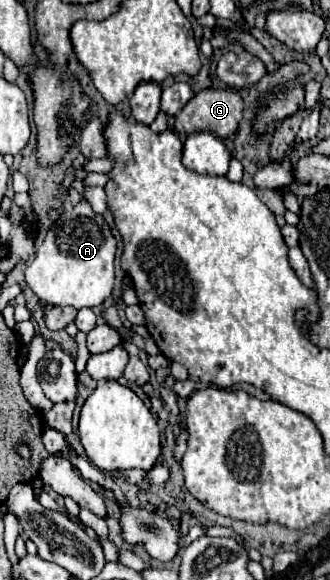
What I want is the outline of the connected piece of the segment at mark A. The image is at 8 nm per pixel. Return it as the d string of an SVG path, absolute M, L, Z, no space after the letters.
M85 199L65 211L47 231L35 259L25 269L25 281L31 291L49 305L97 307L113 291L117 241L103 215L95 213Z

